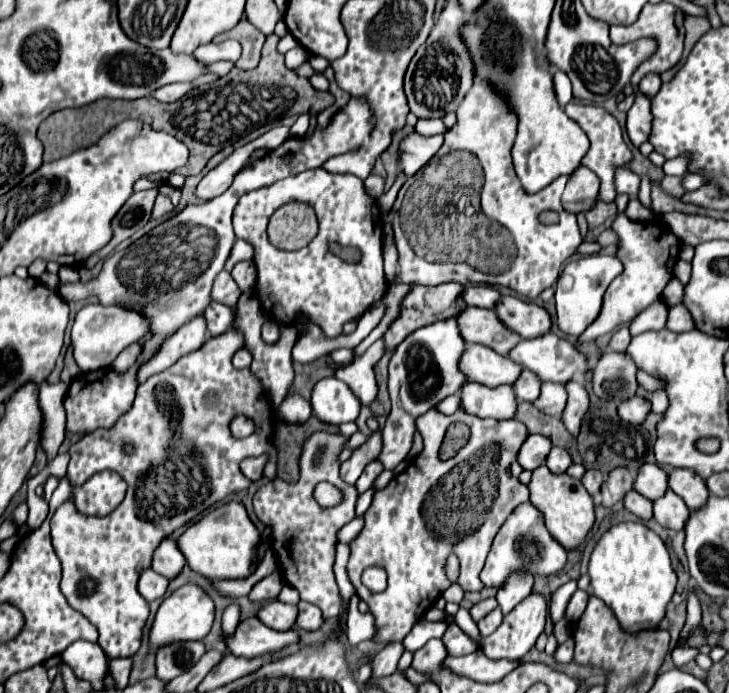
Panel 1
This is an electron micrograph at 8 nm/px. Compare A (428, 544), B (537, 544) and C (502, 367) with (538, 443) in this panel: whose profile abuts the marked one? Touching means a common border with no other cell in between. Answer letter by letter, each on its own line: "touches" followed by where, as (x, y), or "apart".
A: touches (520, 447)
B: apart
C: apart

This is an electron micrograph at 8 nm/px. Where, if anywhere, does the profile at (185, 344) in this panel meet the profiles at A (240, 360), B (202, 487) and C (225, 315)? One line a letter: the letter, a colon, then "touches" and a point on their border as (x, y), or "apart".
A: apart
B: touches (175, 362)
C: touches (206, 326)

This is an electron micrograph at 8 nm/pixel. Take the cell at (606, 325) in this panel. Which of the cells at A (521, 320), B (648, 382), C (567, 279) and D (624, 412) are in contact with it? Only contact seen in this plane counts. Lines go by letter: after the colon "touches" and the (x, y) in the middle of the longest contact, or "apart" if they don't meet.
A: apart
B: apart
C: touches (604, 295)
D: apart

